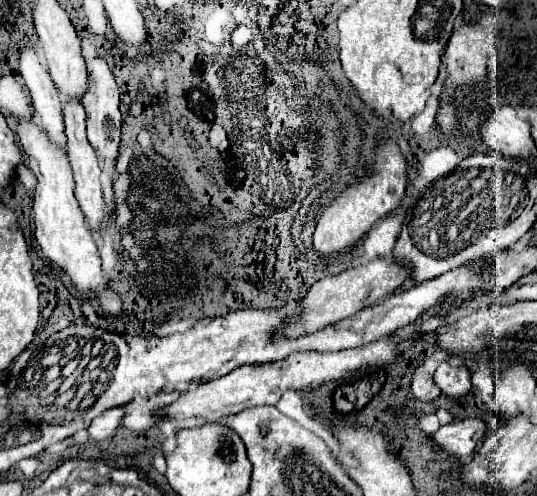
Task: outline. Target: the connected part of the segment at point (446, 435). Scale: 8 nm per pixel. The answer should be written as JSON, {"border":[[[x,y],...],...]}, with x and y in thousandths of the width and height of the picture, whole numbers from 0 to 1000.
{"border":[[[860,845],[838,857],[819,861],[804,885],[831,913],[849,917],[853,925],[868,925],[886,909],[886,897],[901,889],[909,873],[909,857],[898,845]]]}

